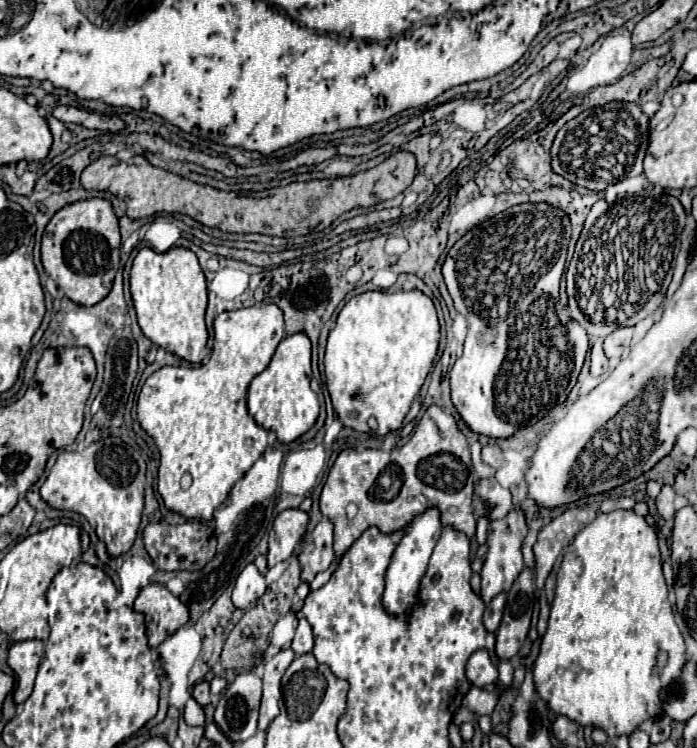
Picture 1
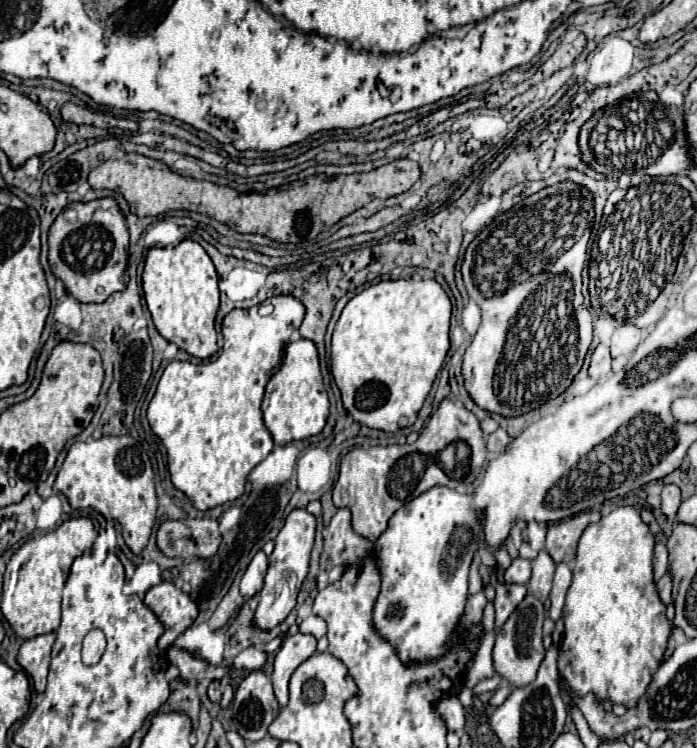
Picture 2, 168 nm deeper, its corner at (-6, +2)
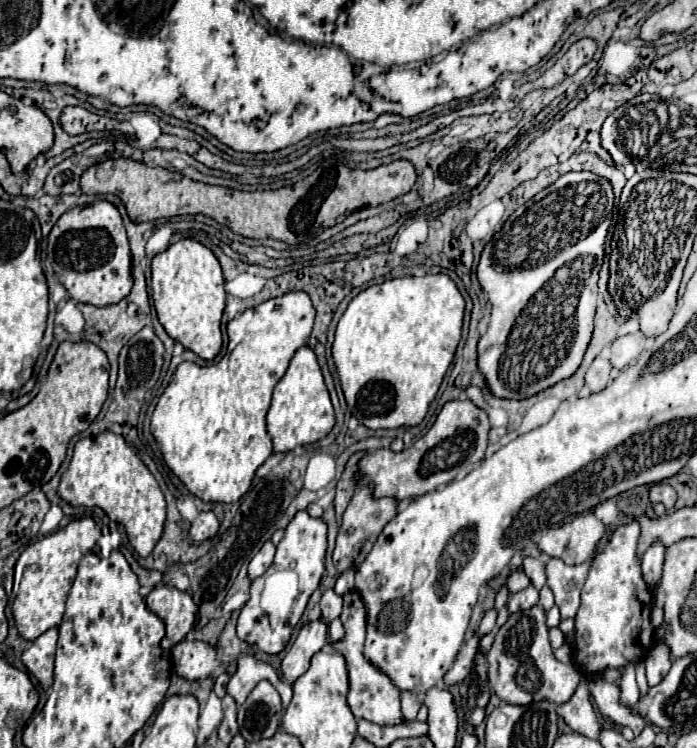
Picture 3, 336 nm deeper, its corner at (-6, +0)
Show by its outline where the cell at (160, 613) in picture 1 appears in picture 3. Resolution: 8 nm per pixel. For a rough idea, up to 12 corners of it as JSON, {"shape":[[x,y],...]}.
{"shape":[[155,586],[147,606],[167,626],[171,650],[193,628],[197,606],[187,592]]}

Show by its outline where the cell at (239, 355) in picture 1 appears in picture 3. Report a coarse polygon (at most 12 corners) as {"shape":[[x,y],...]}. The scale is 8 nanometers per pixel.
{"shape":[[307,292],[183,362],[151,434],[203,502],[239,502],[273,454],[275,384],[313,330]]}

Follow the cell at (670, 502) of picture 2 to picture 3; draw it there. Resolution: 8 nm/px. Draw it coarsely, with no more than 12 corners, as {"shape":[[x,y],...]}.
{"shape":[[659,482],[649,488],[653,504],[663,502],[667,510],[673,508],[675,490]]}

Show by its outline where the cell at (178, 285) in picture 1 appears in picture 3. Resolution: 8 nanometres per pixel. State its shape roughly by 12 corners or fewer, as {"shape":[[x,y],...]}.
{"shape":[[185,238],[157,254],[151,292],[173,340],[223,344],[219,260]]}

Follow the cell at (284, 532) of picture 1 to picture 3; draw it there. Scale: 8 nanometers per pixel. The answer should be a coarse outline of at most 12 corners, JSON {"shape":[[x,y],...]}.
{"shape":[[297,512],[251,582],[239,640],[279,654],[325,574],[327,524]]}

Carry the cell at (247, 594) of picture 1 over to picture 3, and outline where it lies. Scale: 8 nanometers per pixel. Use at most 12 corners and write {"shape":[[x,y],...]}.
{"shape":[[271,540],[255,554],[249,564],[249,578],[255,580],[267,572],[275,546]]}

